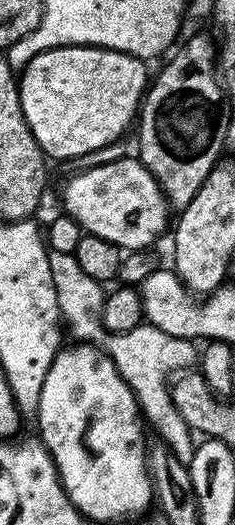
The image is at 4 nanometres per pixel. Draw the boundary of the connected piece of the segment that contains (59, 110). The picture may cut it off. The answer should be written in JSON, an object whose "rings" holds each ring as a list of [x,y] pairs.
{"rings":[[[72,46],[69,48],[50,48],[37,54],[21,70],[19,97],[25,122],[33,130],[41,150],[52,161],[68,160],[74,162],[79,156],[89,154],[118,141],[127,127],[132,127],[142,105],[143,97],[149,87],[148,65],[128,52],[115,52],[111,48],[92,48]]]}

